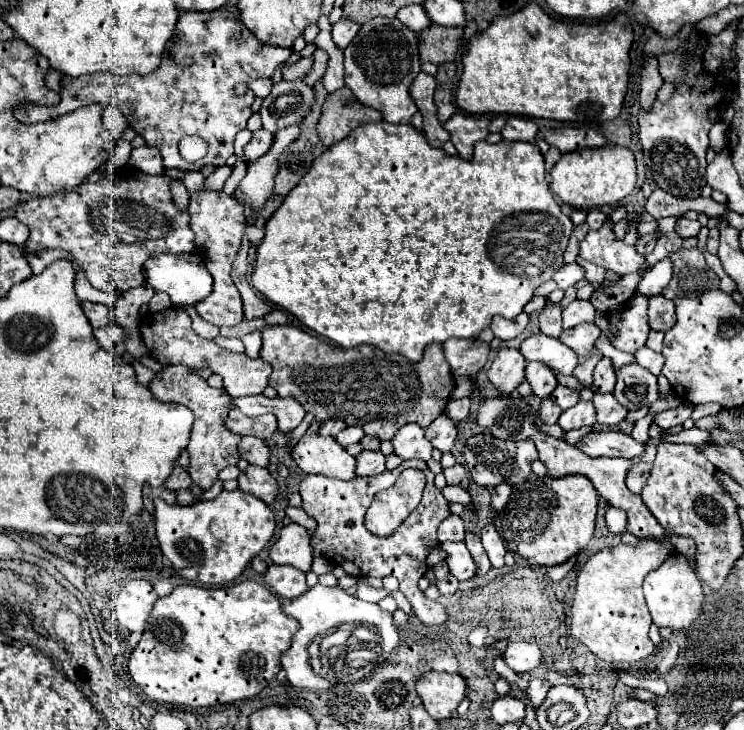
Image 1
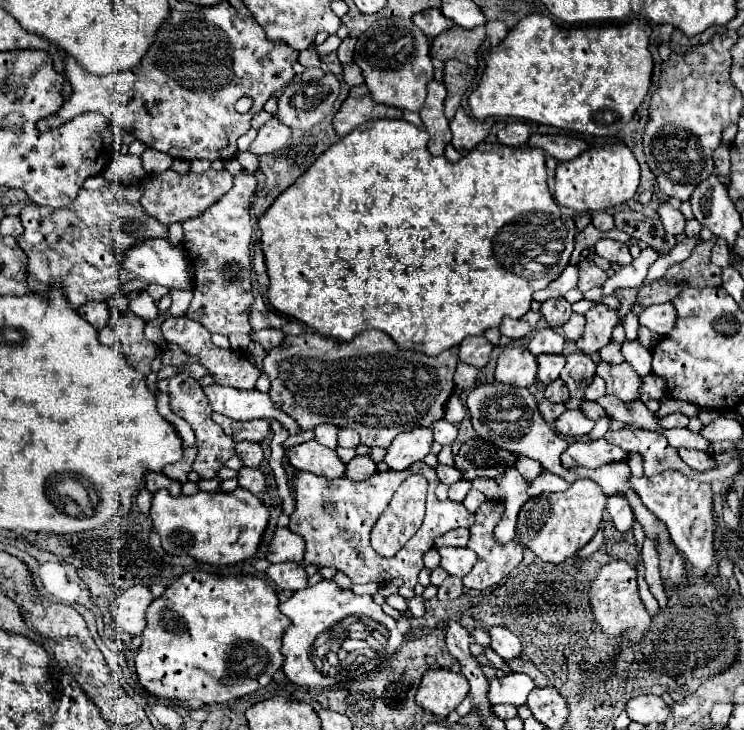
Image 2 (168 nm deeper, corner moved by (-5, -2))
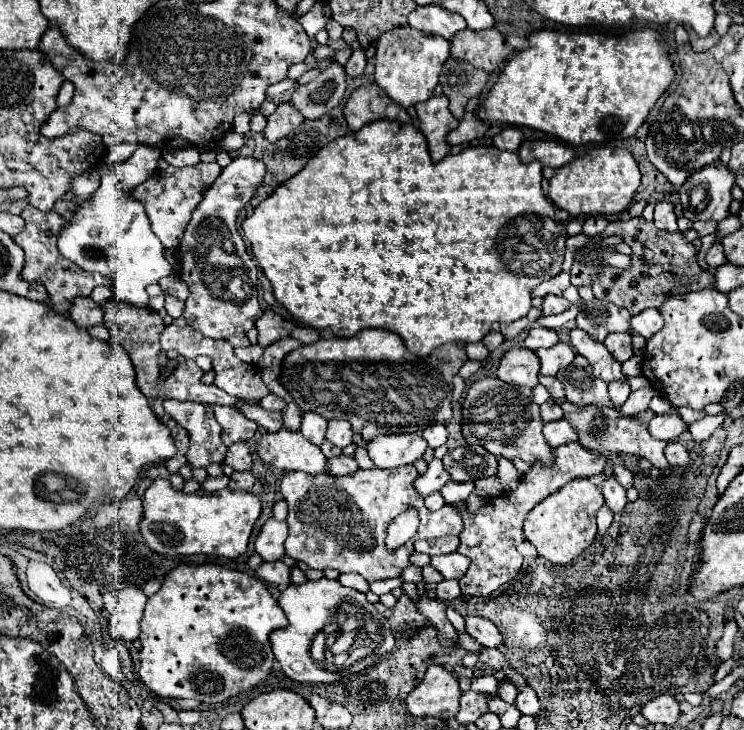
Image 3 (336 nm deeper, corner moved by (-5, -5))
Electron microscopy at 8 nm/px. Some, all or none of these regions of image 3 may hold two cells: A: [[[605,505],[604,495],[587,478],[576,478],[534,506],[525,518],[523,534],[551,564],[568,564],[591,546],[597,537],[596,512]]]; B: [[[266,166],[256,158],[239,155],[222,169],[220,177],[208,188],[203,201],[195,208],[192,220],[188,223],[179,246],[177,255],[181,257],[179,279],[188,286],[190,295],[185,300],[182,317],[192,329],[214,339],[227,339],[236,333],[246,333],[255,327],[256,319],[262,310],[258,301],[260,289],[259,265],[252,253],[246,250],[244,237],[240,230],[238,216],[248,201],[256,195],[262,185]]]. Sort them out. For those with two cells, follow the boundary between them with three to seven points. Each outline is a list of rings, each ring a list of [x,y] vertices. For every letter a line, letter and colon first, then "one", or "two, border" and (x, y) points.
A: one
B: one

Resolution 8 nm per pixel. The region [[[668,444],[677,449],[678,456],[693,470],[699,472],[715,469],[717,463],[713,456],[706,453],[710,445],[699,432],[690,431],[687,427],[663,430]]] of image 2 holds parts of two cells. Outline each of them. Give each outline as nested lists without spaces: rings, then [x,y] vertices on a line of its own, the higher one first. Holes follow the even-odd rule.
[[[687,427],[663,430],[662,435],[666,437],[668,444],[678,450],[678,448],[695,449],[707,451],[710,445],[706,438],[699,432],[690,431]]]
[[[678,448],[677,452],[682,461],[693,470],[705,472],[715,469],[717,466],[713,456],[708,455],[705,451]]]

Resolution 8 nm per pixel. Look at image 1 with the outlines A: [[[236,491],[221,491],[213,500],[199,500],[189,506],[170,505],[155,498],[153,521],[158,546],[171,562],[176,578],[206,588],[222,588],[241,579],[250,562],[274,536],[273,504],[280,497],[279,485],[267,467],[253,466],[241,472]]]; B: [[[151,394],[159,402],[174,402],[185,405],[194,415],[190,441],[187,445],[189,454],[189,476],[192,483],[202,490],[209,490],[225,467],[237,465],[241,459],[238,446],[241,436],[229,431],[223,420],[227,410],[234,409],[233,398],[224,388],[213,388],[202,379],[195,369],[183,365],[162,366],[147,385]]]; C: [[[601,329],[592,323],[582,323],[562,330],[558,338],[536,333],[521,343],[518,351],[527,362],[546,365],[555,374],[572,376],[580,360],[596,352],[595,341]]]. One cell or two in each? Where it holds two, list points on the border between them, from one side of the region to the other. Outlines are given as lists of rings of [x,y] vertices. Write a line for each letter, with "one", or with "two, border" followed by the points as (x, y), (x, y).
A: two, border (238, 489), (253, 494), (272, 507)
B: one
C: two, border (557, 338), (564, 342), (580, 359)

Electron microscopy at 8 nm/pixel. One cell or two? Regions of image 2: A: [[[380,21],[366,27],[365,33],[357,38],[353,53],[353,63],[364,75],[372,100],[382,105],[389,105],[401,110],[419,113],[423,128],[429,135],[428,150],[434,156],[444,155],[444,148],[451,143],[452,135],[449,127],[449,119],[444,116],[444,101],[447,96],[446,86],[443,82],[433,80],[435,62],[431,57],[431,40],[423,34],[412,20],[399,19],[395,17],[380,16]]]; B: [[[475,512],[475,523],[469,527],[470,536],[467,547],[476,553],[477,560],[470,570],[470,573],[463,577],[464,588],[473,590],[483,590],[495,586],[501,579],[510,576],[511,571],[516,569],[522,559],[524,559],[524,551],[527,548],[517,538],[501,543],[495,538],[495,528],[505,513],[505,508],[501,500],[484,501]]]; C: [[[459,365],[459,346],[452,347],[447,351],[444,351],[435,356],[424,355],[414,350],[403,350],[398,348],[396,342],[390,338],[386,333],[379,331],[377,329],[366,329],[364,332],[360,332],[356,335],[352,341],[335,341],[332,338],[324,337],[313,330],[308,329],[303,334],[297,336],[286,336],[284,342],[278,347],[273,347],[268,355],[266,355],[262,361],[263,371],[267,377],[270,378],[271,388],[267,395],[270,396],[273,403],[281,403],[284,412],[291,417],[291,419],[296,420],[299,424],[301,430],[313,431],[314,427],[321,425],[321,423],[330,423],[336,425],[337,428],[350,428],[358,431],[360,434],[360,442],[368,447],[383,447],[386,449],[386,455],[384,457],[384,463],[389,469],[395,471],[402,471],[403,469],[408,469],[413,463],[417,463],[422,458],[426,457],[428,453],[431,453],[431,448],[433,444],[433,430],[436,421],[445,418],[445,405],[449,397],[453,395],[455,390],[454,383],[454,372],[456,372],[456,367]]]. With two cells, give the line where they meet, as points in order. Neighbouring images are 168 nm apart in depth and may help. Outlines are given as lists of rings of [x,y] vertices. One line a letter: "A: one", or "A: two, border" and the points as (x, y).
A: two, border (432, 80), (426, 85), (426, 96), (419, 112)
B: one
C: two, border (430, 428), (419, 426), (400, 432), (389, 443), (387, 449)

